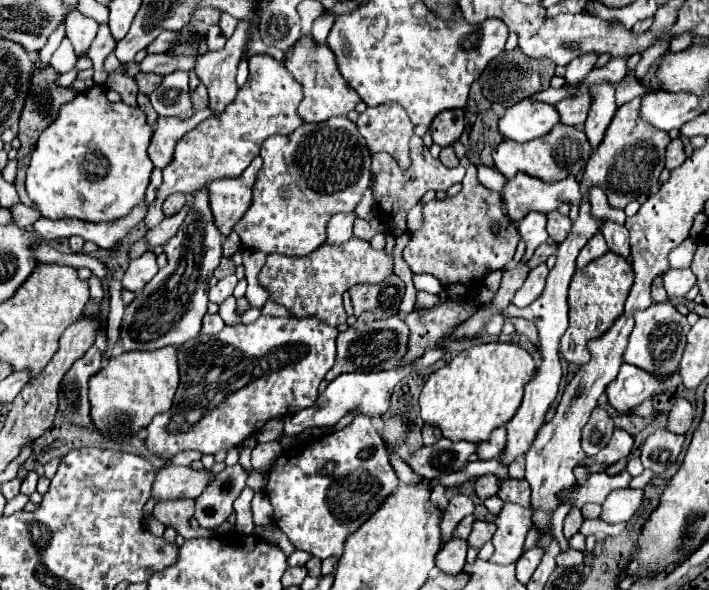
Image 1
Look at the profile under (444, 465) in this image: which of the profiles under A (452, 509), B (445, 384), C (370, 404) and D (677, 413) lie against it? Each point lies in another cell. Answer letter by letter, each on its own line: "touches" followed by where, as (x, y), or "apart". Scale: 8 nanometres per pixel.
A: apart
B: touches (459, 441)
C: apart
D: apart

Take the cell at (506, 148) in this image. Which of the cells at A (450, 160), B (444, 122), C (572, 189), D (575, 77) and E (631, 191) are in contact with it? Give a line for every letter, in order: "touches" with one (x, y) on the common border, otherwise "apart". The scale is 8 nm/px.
A: apart
B: apart
C: touches (539, 178)
D: apart
E: touches (588, 158)

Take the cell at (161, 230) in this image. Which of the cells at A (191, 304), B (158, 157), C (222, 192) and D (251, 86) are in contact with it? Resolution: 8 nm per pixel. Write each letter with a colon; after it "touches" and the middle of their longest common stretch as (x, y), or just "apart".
A: touches (181, 224)
B: apart
C: apart
D: touches (157, 224)

